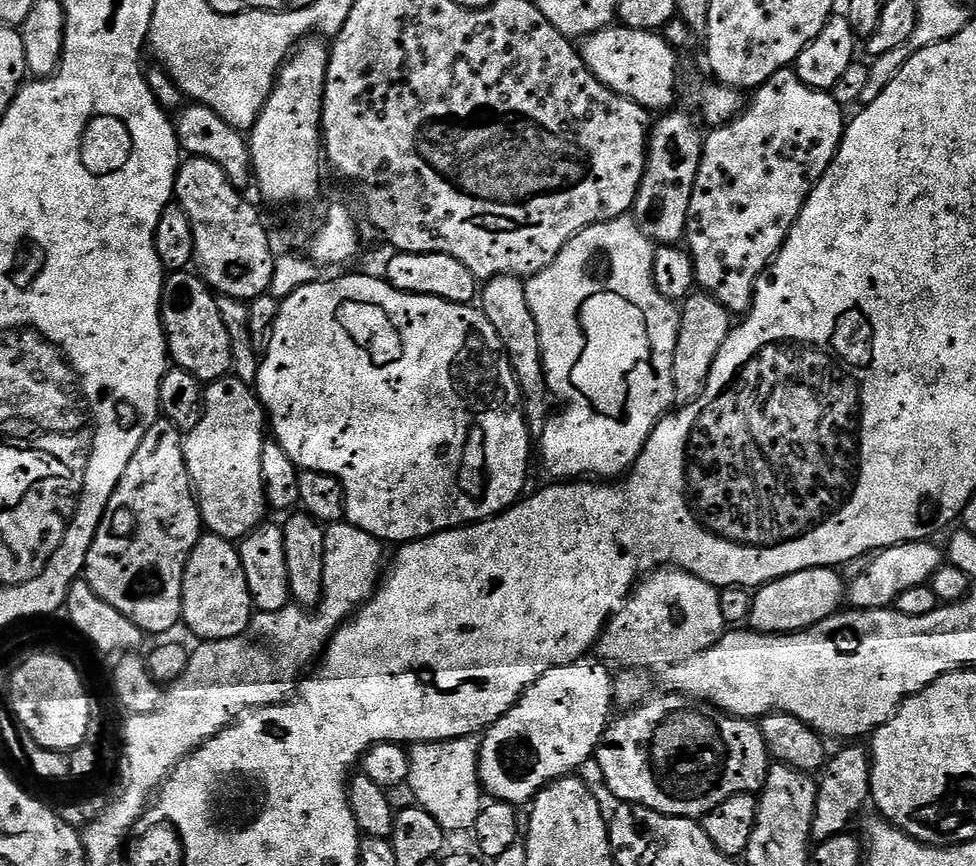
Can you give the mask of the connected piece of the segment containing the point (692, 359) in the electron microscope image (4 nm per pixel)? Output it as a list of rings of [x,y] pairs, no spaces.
[[[700,290],[688,297],[679,305],[678,338],[674,346],[674,366],[672,377],[674,378],[674,394],[681,405],[697,400],[706,386],[706,378],[710,374],[710,366],[714,366],[714,358],[718,358],[718,350],[722,350],[722,342],[726,342],[728,333],[734,327],[733,317],[726,309]]]

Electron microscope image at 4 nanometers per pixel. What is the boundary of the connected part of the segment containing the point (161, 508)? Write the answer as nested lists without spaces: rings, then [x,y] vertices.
[[[157,418],[150,426],[150,430],[146,430],[146,438],[142,438],[142,446],[138,446],[138,450],[134,450],[134,458],[130,458],[130,466],[126,466],[126,474],[122,474],[122,482],[118,482],[118,490],[114,490],[114,498],[110,498],[110,502],[106,506],[106,514],[98,526],[98,534],[90,546],[90,554],[84,563],[83,579],[87,580],[98,598],[104,599],[114,610],[120,611],[130,622],[136,623],[145,634],[168,632],[175,624],[179,625],[181,623],[184,614],[182,610],[182,586],[184,585],[184,575],[188,565],[188,555],[192,553],[194,546],[202,535],[200,505],[188,473],[188,463],[184,453],[185,439],[185,433],[181,432],[178,426],[174,426],[169,420],[163,418]]]

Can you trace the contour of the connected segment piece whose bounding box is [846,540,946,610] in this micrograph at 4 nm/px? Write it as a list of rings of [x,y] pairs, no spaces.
[[[914,540],[910,544],[896,544],[893,548],[879,549],[871,565],[858,577],[852,578],[847,585],[847,603],[856,610],[892,608],[898,594],[910,590],[910,586],[922,586],[929,583],[933,574],[941,568],[945,560],[945,553],[941,549],[939,552],[932,542],[923,540]]]

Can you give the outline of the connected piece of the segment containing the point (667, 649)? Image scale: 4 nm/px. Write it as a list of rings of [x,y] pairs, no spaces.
[[[664,566],[645,575],[637,583],[632,590],[632,595],[625,600],[624,607],[619,608],[616,615],[608,621],[608,627],[596,641],[594,652],[595,655],[600,655],[597,657],[604,662],[621,660],[624,666],[635,666],[640,670],[660,667],[663,669],[665,666],[680,664],[686,658],[697,656],[702,650],[714,646],[725,631],[726,625],[722,618],[718,589],[713,584],[702,582],[702,578],[698,578],[694,574],[675,566]]]

